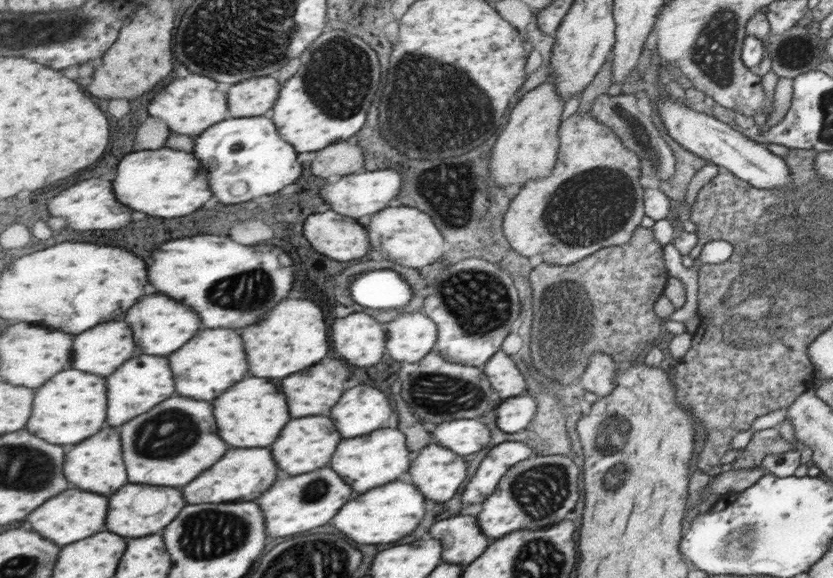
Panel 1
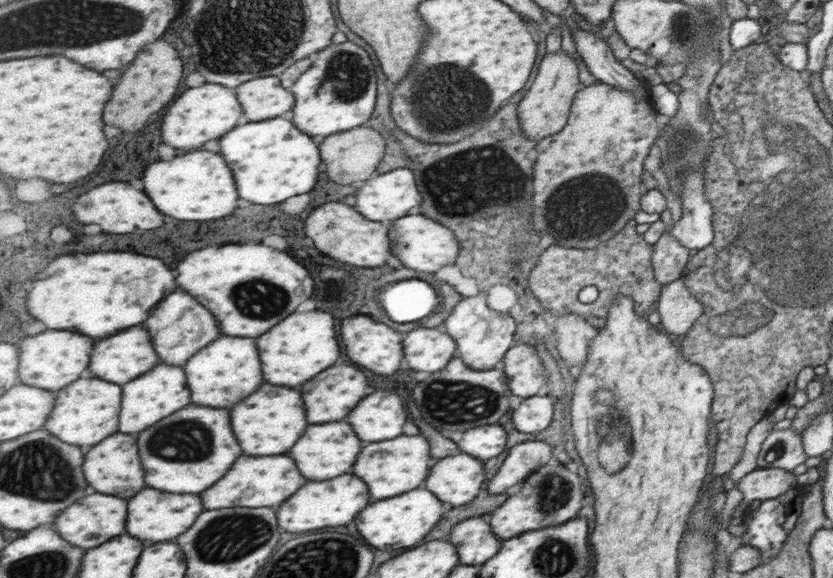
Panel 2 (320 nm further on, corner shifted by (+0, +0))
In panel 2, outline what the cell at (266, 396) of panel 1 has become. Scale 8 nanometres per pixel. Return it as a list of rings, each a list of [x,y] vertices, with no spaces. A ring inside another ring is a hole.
[[[265,384],[251,398],[245,398],[245,402],[233,408],[231,416],[233,430],[237,430],[237,440],[241,442],[243,450],[251,456],[287,454],[299,442],[299,438],[305,434],[309,426],[301,392],[273,384]]]

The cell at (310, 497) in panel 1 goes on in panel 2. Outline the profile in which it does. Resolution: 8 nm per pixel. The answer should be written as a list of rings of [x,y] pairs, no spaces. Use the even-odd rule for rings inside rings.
[[[345,474],[329,482],[309,482],[303,486],[285,506],[279,508],[279,522],[287,532],[309,532],[329,526],[347,526],[351,524],[367,506],[371,504],[371,494],[367,484],[353,476]]]

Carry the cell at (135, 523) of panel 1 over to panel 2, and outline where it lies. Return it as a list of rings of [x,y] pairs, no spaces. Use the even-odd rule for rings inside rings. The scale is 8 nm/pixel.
[[[145,488],[129,502],[129,526],[127,532],[139,540],[167,542],[185,534],[203,512],[203,502],[197,494],[167,494],[161,490]]]

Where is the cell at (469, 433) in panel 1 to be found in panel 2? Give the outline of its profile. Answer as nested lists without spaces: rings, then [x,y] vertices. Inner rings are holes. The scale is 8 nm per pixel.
[[[481,426],[481,428],[467,430],[459,446],[463,452],[475,458],[489,460],[505,452],[507,440],[509,440],[509,434],[505,432],[503,426]]]

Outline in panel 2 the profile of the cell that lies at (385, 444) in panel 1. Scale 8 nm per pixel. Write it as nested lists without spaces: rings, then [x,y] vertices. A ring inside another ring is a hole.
[[[401,436],[389,442],[373,442],[369,444],[363,452],[361,458],[357,460],[355,466],[355,474],[359,478],[365,478],[365,482],[369,482],[369,488],[373,498],[377,500],[385,500],[385,498],[393,498],[405,492],[411,492],[419,486],[423,486],[423,482],[429,476],[431,470],[431,446],[429,440],[425,436]]]

